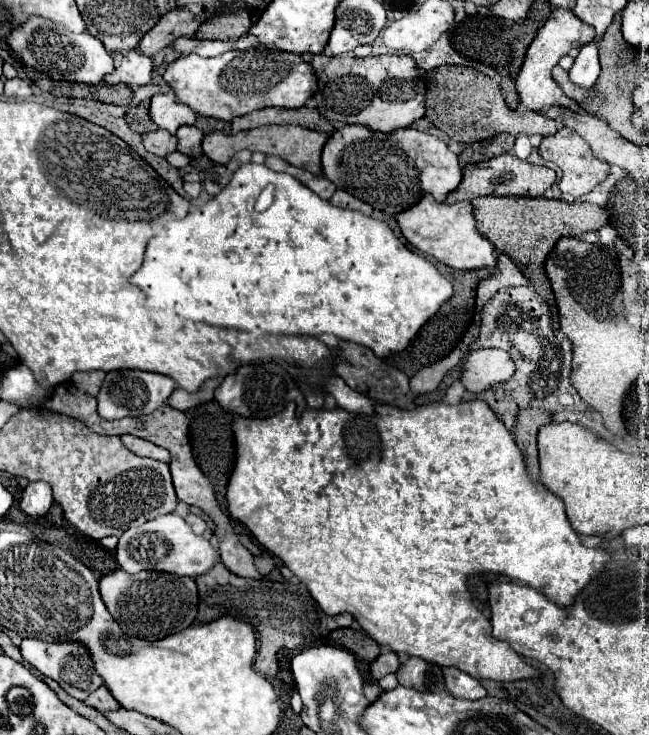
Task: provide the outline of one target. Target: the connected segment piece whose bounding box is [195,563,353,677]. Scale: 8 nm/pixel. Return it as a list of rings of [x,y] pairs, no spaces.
[[[217,563],[211,573],[197,577],[199,589],[199,623],[209,623],[219,617],[237,617],[247,623],[259,633],[259,653],[257,653],[257,671],[267,677],[273,677],[279,669],[279,651],[301,649],[311,645],[313,641],[325,637],[333,629],[349,627],[353,617],[349,613],[339,613],[335,617],[323,613],[319,605],[313,601],[305,585],[293,583],[273,583],[267,579],[245,579],[231,573],[223,563]]]

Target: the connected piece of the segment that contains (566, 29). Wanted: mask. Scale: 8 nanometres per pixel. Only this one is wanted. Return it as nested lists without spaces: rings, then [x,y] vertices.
[[[563,7],[553,9],[553,13],[545,21],[545,25],[537,31],[533,43],[529,45],[527,55],[525,55],[525,63],[523,63],[523,67],[519,71],[519,77],[517,77],[517,93],[519,93],[521,103],[525,107],[529,107],[531,111],[543,111],[545,107],[551,107],[551,105],[563,105],[563,107],[569,107],[573,111],[579,111],[579,105],[573,99],[569,99],[563,93],[563,89],[553,81],[551,69],[573,47],[581,47],[583,43],[593,41],[593,37],[595,37],[595,29],[591,25],[587,25],[585,21],[581,21],[571,9],[563,9]]]

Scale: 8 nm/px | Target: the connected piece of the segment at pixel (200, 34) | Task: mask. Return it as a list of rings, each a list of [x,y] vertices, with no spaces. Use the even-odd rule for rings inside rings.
[[[243,11],[237,15],[219,15],[213,17],[209,21],[205,21],[199,31],[197,31],[197,39],[209,39],[209,41],[231,41],[235,43],[239,37],[247,35],[249,29],[253,27],[251,17]]]

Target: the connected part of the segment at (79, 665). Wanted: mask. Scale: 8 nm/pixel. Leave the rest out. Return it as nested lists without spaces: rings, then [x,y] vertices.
[[[23,639],[21,655],[37,671],[41,671],[47,677],[55,679],[69,695],[73,695],[79,701],[87,699],[89,693],[93,693],[99,685],[103,685],[103,679],[97,675],[97,671],[93,667],[91,653],[89,653],[89,649],[81,641],[55,641],[55,643],[47,643],[47,641],[39,641],[39,639]]]

